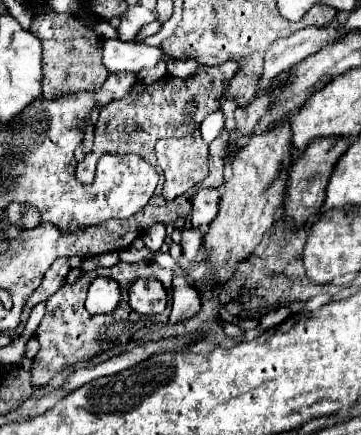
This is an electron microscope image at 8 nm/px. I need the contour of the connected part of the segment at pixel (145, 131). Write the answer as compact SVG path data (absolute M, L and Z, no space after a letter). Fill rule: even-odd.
M226 61L226 63L218 65L218 67L206 67L206 65L204 65L204 67L200 67L200 69L198 69L198 73L196 73L196 75L192 75L192 77L188 77L188 79L178 79L178 77L172 77L172 75L164 75L162 79L158 79L158 81L154 81L154 83L150 83L150 85L146 85L146 83L136 83L136 85L130 89L130 93L128 93L128 95L124 95L122 99L116 99L116 101L112 101L112 103L108 103L108 105L104 105L104 107L102 107L100 117L98 117L98 123L96 123L96 127L94 127L94 147L92 147L92 151L84 157L84 161L80 161L80 163L78 163L78 167L76 167L76 177L78 177L78 179L92 179L92 177L94 177L94 169L96 169L96 161L100 159L100 155L102 155L102 153L140 153L140 155L148 157L148 161L150 161L156 169L160 169L160 167L158 167L158 163L156 163L156 155L154 155L154 145L156 145L156 141L158 141L158 139L162 139L162 137L182 137L182 135L186 135L186 133L188 133L188 125L192 123L192 119L200 125L208 113L218 111L218 97L224 93L224 89L226 89L228 81L234 77L234 73L236 73L236 71L238 71L238 63ZM188 103L196 103L196 113L194 113L194 117L192 117L192 119L184 119L184 111L186 111L186 105L188 105Z

